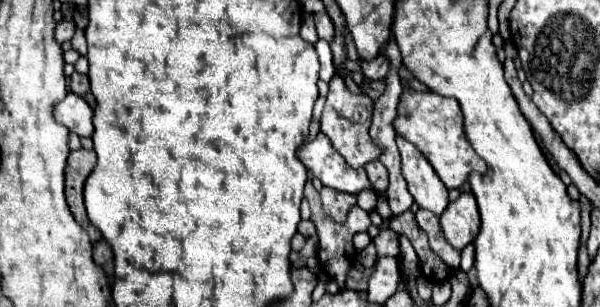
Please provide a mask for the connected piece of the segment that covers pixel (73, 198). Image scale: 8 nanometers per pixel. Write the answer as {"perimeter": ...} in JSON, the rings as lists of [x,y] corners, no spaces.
{"perimeter":[[[78,149],[72,151],[68,157],[68,165],[66,165],[66,201],[70,211],[74,213],[76,221],[84,227],[84,231],[90,237],[90,243],[98,243],[102,239],[100,231],[90,223],[86,209],[84,209],[84,181],[90,175],[90,171],[96,165],[96,153],[94,151],[86,151],[86,149]]]}

